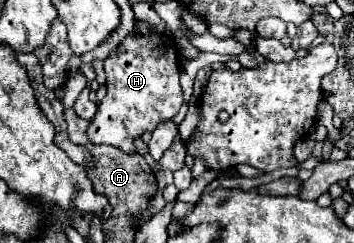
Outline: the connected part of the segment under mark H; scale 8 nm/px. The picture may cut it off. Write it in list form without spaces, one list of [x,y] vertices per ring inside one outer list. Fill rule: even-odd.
[[[137,20],[133,32],[105,58],[103,68],[107,74],[107,94],[89,124],[89,138],[95,144],[111,144],[123,152],[135,152],[133,140],[143,132],[155,130],[159,122],[173,118],[183,104],[175,42],[169,34],[157,32],[149,22]]]

